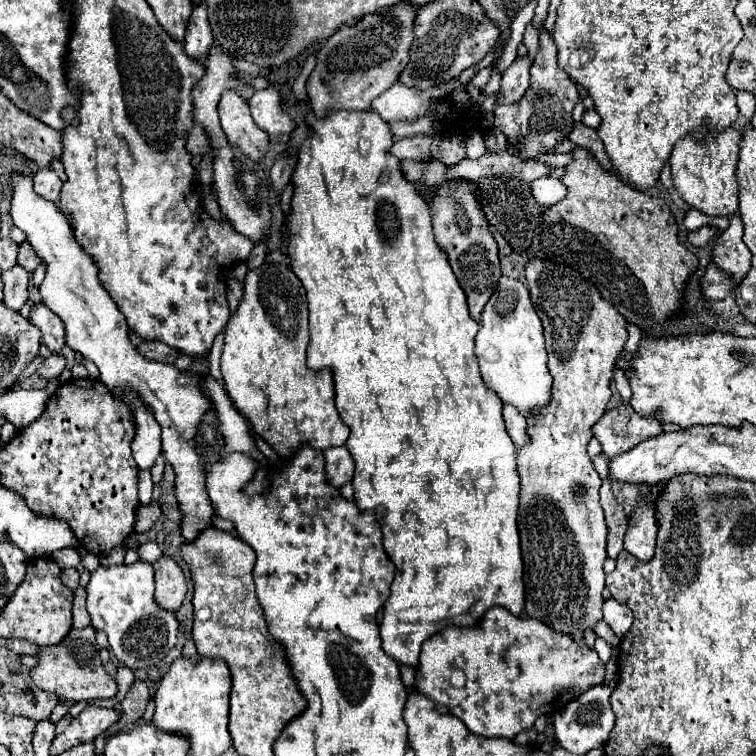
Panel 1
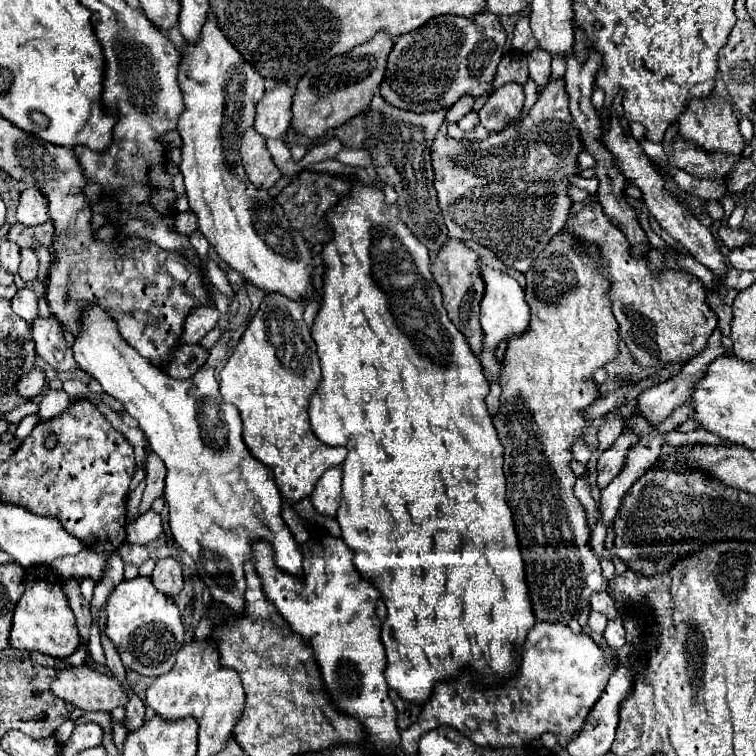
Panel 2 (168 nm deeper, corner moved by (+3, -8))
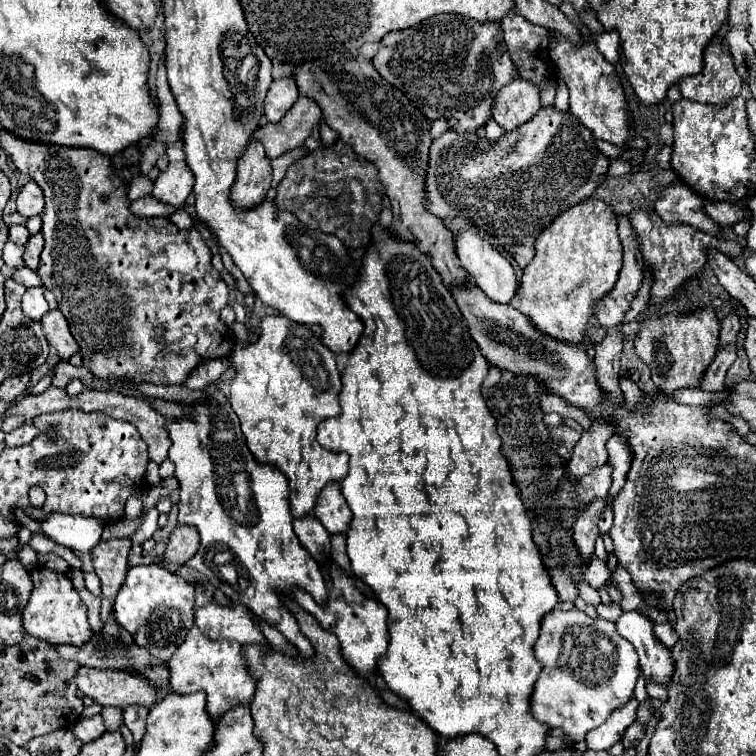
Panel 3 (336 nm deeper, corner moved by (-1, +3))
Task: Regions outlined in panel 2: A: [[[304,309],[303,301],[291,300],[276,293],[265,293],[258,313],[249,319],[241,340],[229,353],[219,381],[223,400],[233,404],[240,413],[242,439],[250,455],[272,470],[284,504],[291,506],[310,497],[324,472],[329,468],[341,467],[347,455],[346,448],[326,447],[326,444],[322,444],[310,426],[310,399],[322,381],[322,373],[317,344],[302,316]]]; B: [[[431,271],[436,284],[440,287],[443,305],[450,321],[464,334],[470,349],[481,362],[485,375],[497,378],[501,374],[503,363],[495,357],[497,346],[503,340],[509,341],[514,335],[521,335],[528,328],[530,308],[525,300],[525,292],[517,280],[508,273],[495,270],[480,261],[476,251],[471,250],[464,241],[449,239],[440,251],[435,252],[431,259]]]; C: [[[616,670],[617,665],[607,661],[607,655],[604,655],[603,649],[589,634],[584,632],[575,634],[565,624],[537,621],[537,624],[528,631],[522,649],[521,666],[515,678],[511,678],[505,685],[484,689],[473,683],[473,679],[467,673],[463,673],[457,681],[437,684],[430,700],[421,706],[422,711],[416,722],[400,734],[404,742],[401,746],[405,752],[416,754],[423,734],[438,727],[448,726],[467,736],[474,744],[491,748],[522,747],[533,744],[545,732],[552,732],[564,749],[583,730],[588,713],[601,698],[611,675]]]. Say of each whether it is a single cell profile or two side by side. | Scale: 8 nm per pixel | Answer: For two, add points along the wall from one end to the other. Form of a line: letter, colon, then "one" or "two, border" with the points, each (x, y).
A: one
B: two, border (480, 262), (478, 270), (483, 293), (478, 319), (483, 339), (479, 356)
C: one

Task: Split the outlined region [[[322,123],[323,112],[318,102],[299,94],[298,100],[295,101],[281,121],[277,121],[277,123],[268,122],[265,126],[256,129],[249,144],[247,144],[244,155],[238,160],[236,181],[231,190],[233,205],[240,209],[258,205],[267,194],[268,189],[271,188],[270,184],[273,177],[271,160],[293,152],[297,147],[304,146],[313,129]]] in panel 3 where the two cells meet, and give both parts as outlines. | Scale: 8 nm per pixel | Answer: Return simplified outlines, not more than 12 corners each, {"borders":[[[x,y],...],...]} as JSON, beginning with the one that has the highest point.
{"borders":[[[299,94],[281,121],[252,138],[273,160],[304,146],[322,123],[318,102]],[[251,138],[231,190],[240,209],[258,205],[271,188],[271,159]]]}

